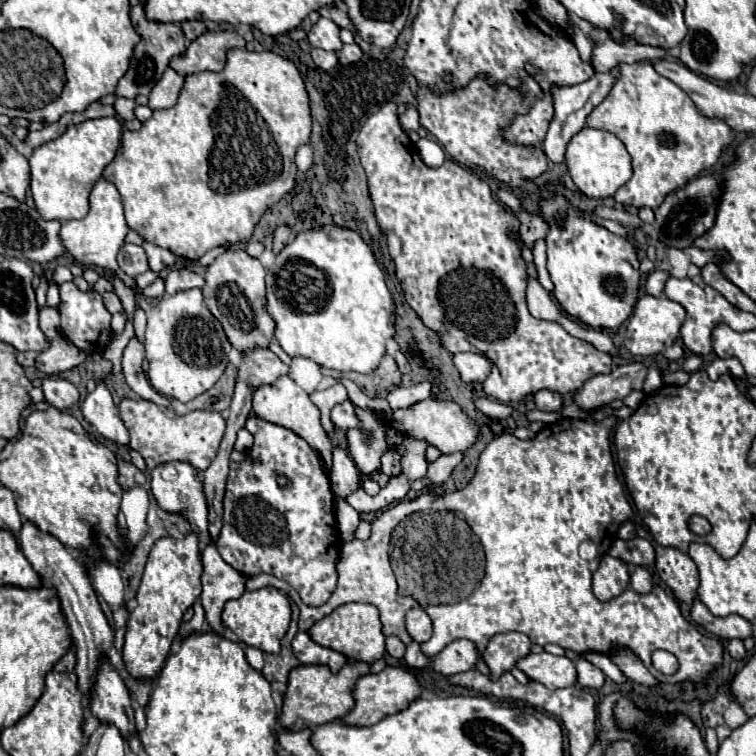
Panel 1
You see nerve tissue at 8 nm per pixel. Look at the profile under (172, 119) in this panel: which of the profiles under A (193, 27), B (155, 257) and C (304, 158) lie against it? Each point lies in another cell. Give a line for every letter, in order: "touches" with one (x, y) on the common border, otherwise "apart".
A: apart
B: touches (162, 247)
C: touches (295, 155)

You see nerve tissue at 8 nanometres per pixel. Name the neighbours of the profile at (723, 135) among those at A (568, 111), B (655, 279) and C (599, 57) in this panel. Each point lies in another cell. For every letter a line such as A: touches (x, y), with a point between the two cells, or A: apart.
A: touches (606, 95)
B: apart
C: touches (635, 61)

